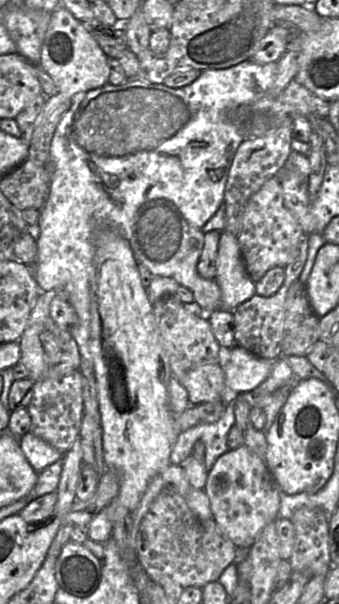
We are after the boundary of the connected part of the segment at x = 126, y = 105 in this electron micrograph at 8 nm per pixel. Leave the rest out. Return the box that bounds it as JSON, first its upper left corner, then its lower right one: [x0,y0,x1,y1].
[30,60,277,424]

